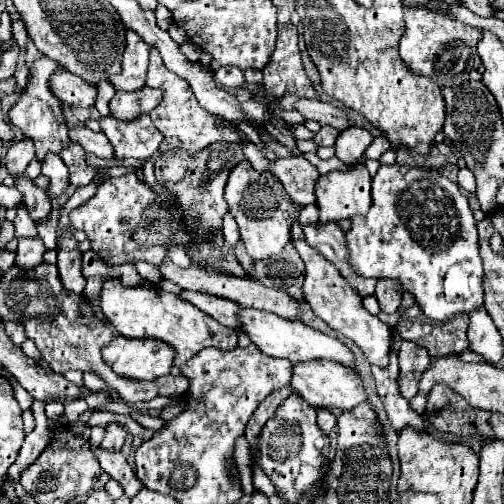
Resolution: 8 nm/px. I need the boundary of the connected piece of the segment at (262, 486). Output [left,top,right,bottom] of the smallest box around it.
[253,465,277,497]

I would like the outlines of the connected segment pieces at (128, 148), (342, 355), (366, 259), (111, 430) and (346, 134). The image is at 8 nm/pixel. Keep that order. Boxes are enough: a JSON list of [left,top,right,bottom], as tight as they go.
[[101,116,163,160],[239,308,355,370],[345,164,483,322],[101,424,125,452],[335,126,373,164]]

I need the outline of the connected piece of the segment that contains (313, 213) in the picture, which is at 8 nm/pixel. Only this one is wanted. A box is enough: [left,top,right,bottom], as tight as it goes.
[299,204,319,226]

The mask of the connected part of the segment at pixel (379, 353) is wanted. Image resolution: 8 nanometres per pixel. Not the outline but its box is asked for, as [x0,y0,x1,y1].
[293,240,391,366]

